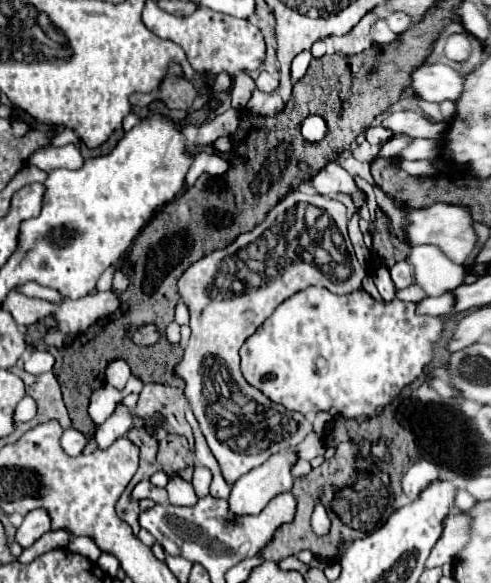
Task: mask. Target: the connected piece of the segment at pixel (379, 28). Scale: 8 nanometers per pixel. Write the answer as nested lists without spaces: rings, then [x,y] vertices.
[[[377,21],[373,25],[371,35],[373,35],[373,43],[377,43],[377,45],[387,45],[387,43],[391,43],[391,41],[397,39],[397,35],[387,27],[385,21]]]

